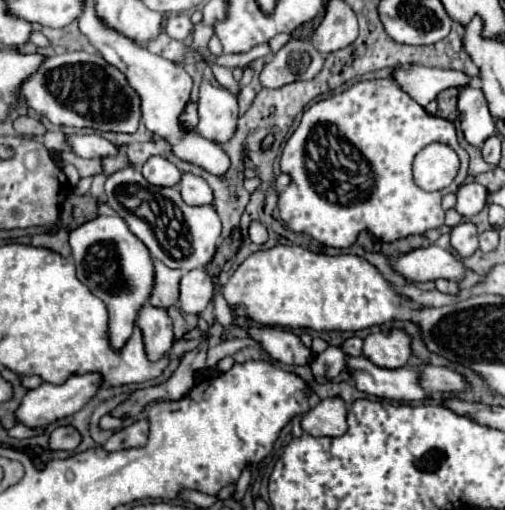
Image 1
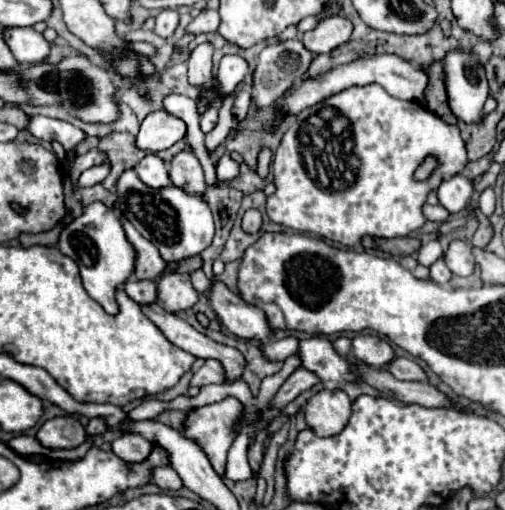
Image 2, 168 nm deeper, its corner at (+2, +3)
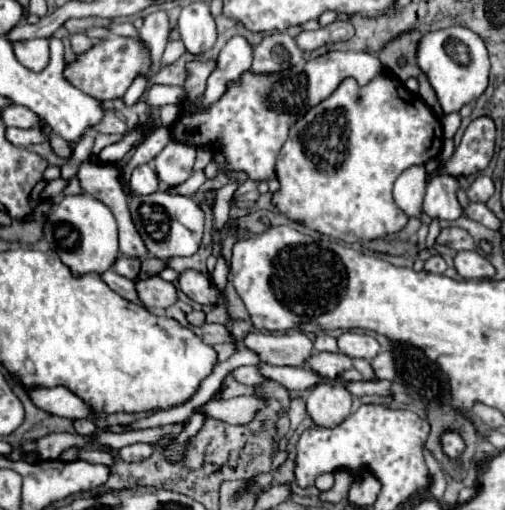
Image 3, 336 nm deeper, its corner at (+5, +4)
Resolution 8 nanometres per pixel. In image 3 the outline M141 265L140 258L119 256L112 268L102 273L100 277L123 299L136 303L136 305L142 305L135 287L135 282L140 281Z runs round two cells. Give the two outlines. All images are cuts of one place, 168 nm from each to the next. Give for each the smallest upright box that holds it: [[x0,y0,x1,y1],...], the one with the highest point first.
[[112,256,142,283],[100,268,142,305]]

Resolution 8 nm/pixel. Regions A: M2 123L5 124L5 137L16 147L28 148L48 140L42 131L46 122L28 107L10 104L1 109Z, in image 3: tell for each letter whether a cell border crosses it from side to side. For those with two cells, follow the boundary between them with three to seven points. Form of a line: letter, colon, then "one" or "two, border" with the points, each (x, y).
A: two, border (6, 126), (17, 126), (19, 128), (36, 127), (41, 129)

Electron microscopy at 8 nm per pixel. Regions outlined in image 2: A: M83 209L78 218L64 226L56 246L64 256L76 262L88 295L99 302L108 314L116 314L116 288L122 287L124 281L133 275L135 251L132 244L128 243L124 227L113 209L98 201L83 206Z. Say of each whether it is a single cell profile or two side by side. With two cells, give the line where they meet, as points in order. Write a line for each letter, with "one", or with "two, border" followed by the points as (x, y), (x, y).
A: one

